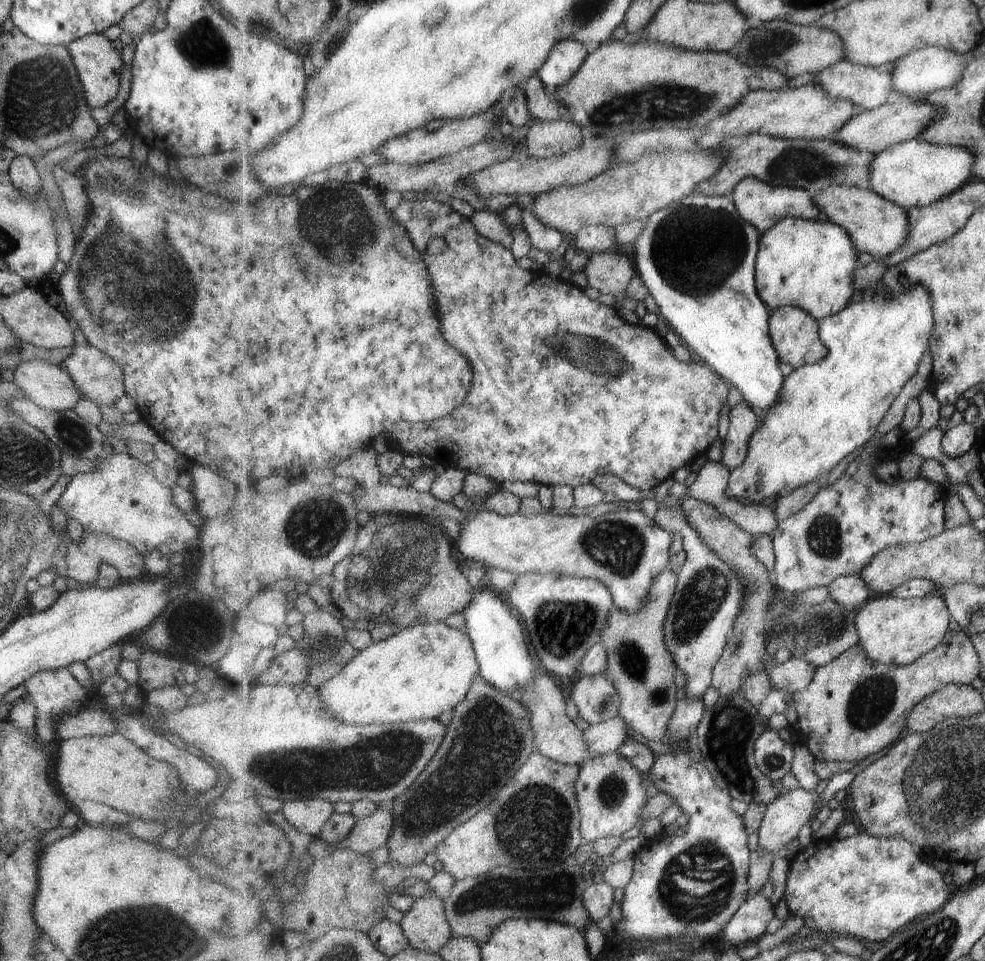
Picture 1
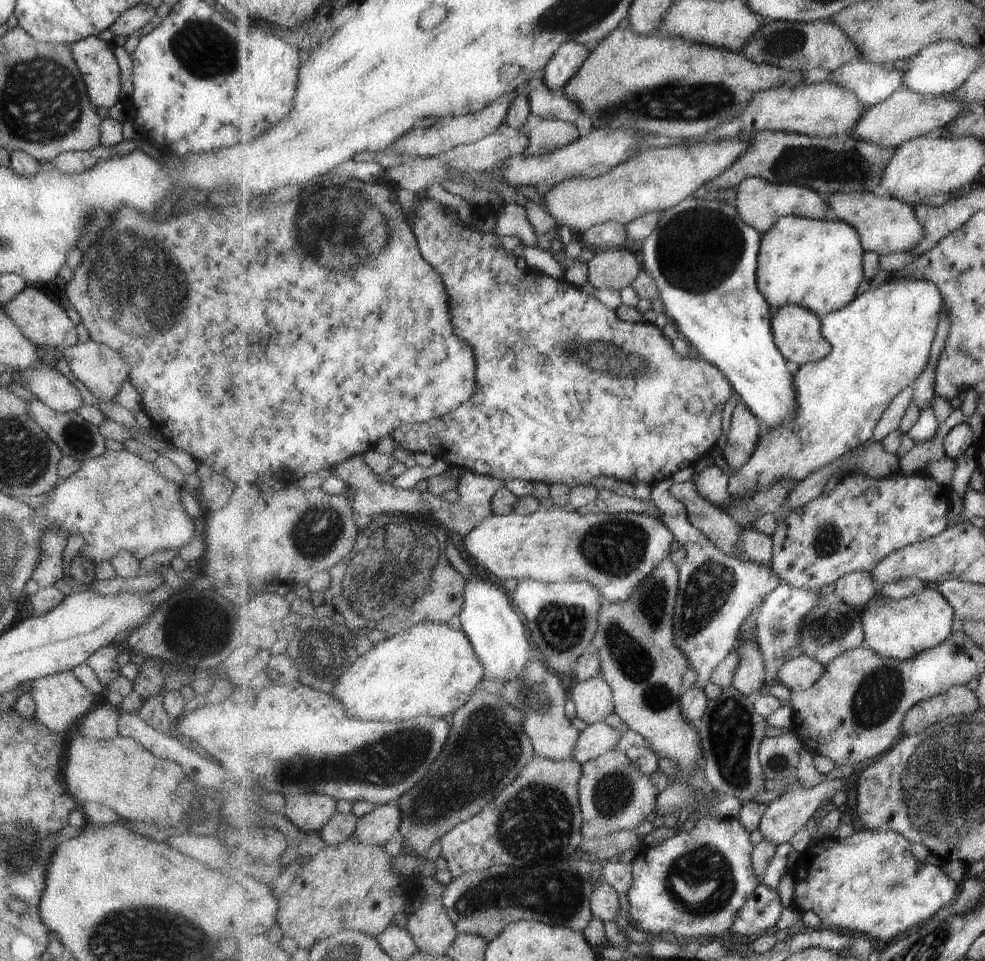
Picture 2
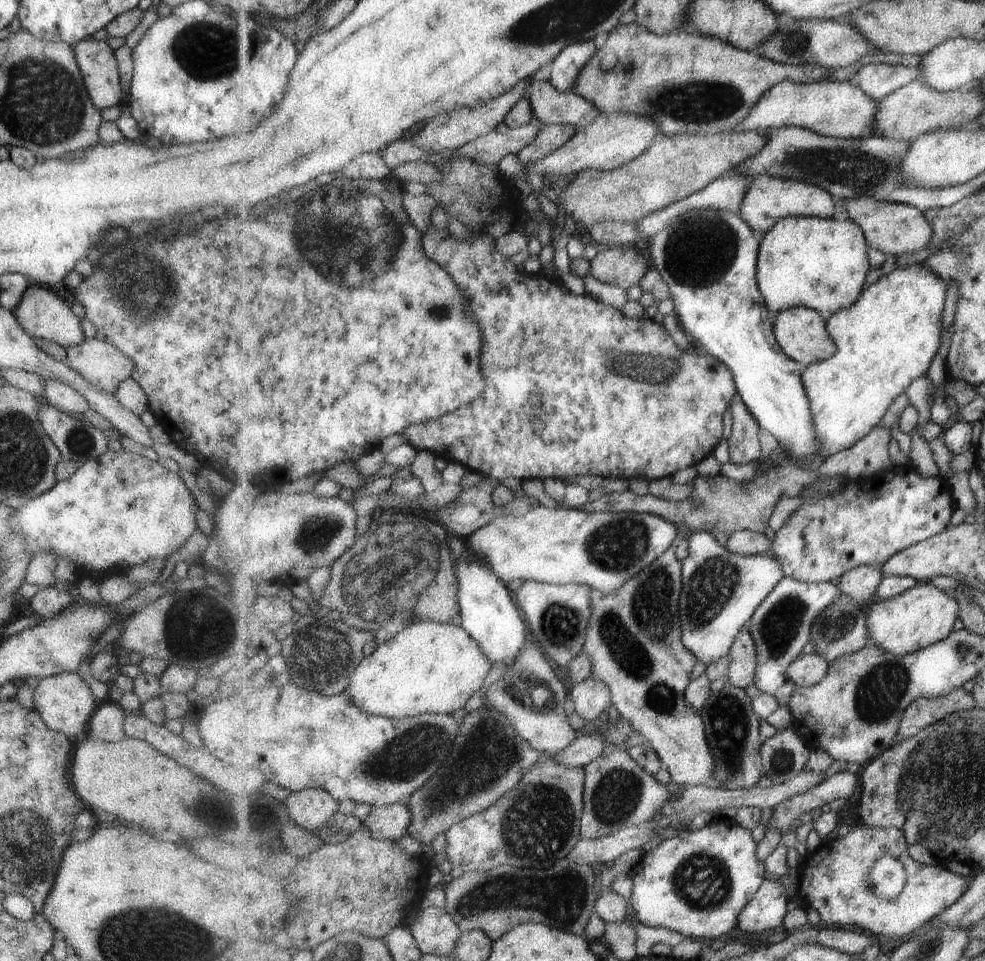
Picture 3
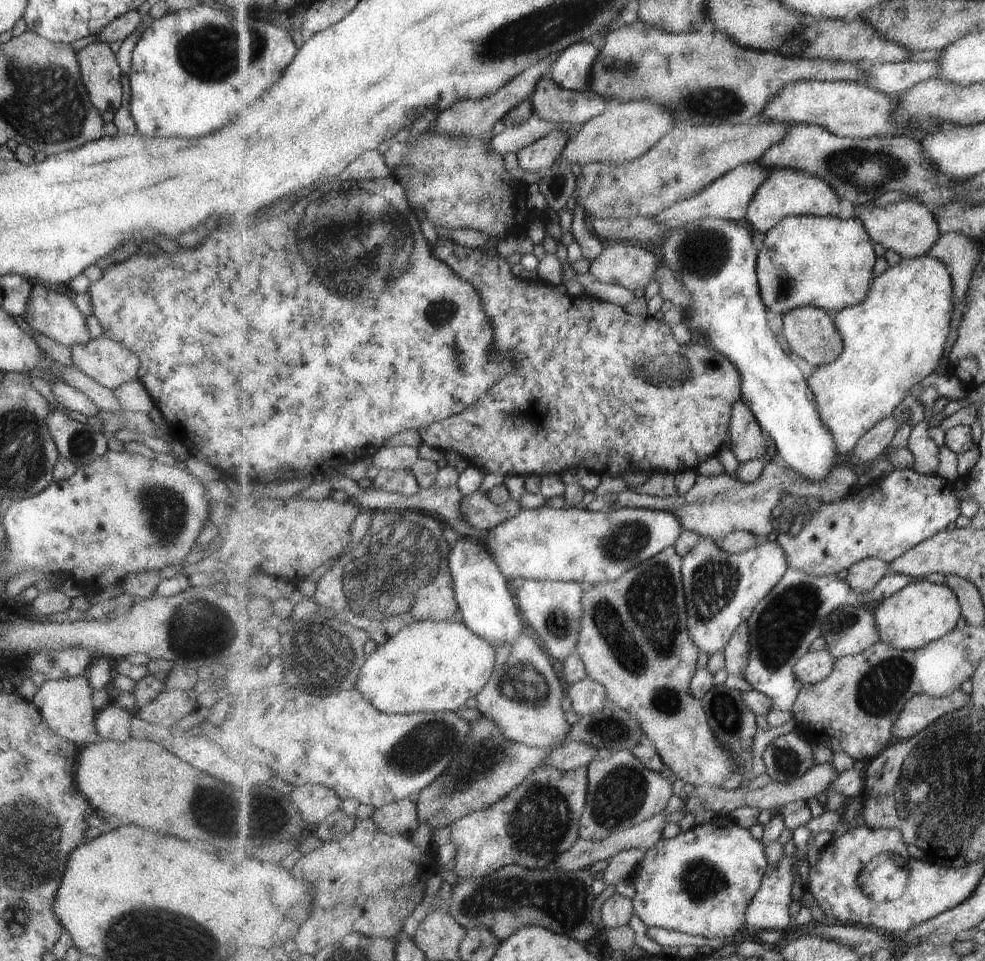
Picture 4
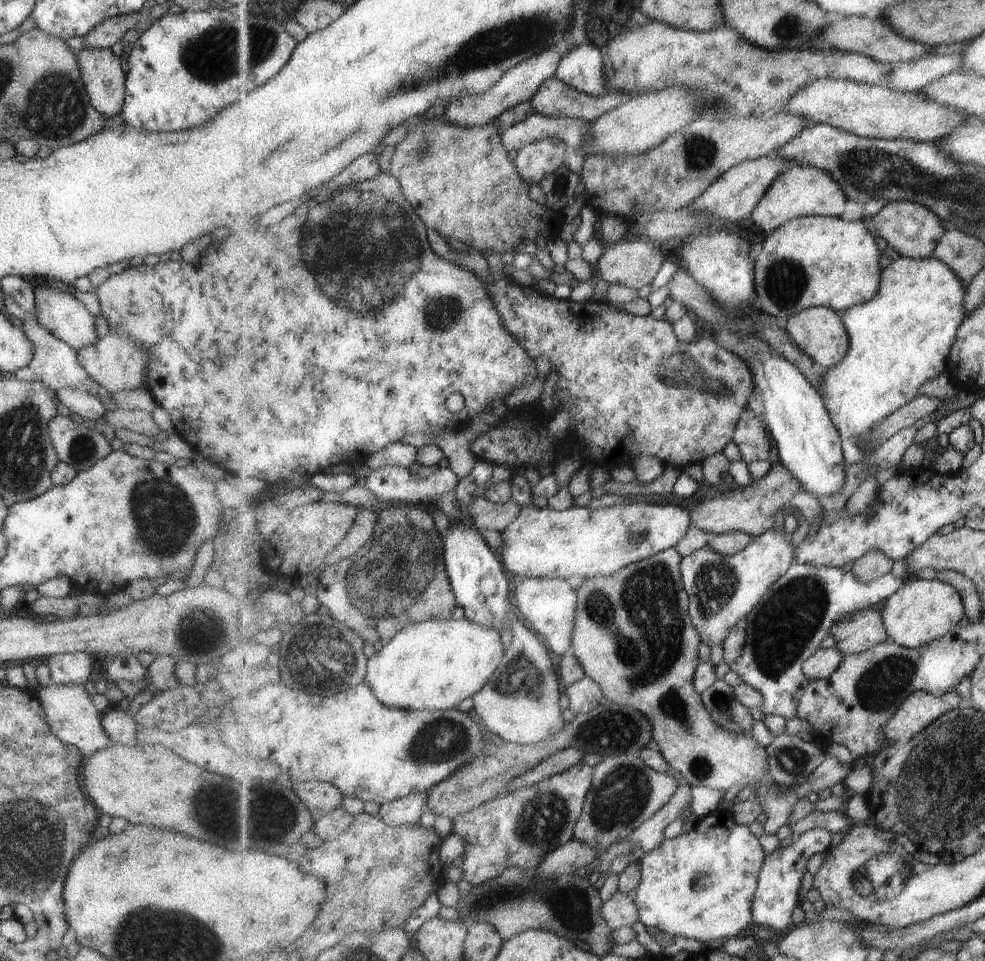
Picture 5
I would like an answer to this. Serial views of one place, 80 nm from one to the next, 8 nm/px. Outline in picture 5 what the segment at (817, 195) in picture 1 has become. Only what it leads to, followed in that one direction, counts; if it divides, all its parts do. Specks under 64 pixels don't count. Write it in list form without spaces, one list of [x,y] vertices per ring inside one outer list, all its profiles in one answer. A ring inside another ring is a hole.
[[[893,201],[872,217],[873,234],[878,234],[901,257],[924,259],[933,257],[937,245],[946,233],[943,220],[932,209],[913,201]]]

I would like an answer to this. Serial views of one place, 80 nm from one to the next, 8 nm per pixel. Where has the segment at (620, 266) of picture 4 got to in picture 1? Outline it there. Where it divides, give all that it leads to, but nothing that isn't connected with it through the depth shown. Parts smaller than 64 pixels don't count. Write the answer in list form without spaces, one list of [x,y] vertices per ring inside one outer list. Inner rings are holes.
[[[610,250],[592,254],[584,274],[589,286],[596,288],[603,295],[619,298],[626,292],[626,288],[638,272],[633,261],[627,256]]]

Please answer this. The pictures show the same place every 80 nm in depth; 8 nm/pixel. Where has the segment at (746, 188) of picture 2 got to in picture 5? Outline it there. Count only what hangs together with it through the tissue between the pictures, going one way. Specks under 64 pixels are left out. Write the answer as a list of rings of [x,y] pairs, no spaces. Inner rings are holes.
[[[807,165],[791,166],[778,176],[765,194],[751,213],[750,220],[767,234],[797,217],[843,216],[848,200],[845,191],[830,173]]]

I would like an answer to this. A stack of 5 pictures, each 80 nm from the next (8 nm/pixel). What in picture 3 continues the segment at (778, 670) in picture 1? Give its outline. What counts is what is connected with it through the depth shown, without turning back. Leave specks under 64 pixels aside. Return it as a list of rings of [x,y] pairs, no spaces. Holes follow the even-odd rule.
[[[805,654],[792,662],[787,676],[797,687],[816,686],[819,682],[823,682],[829,674],[830,663],[825,660],[821,654]]]

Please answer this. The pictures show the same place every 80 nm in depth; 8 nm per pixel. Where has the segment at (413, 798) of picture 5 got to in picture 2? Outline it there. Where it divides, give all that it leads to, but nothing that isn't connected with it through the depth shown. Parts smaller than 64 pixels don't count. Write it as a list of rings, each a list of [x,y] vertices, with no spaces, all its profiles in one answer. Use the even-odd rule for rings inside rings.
[[[397,803],[379,805],[373,812],[359,819],[359,826],[353,837],[361,840],[363,844],[385,846],[400,832],[402,822],[403,814]]]

